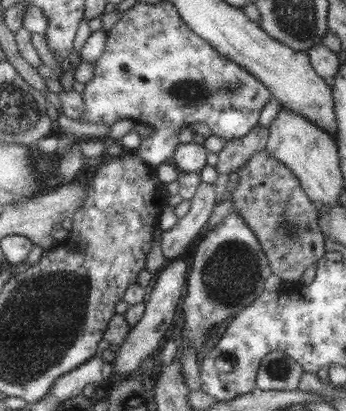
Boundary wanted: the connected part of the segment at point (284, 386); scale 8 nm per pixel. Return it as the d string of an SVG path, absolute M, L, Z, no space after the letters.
M273 351L259 363L256 387L263 391L291 391L297 388L302 373L303 369L297 361L285 353Z

